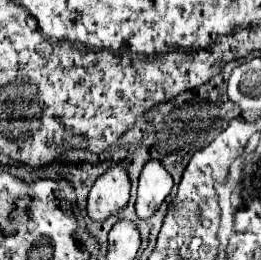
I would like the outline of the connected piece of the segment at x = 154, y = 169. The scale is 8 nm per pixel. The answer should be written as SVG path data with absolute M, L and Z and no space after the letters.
M149 161L149 165L143 167L143 173L139 177L137 187L137 201L135 201L135 213L139 219L149 219L157 213L165 197L171 193L173 179L165 171L161 161Z

